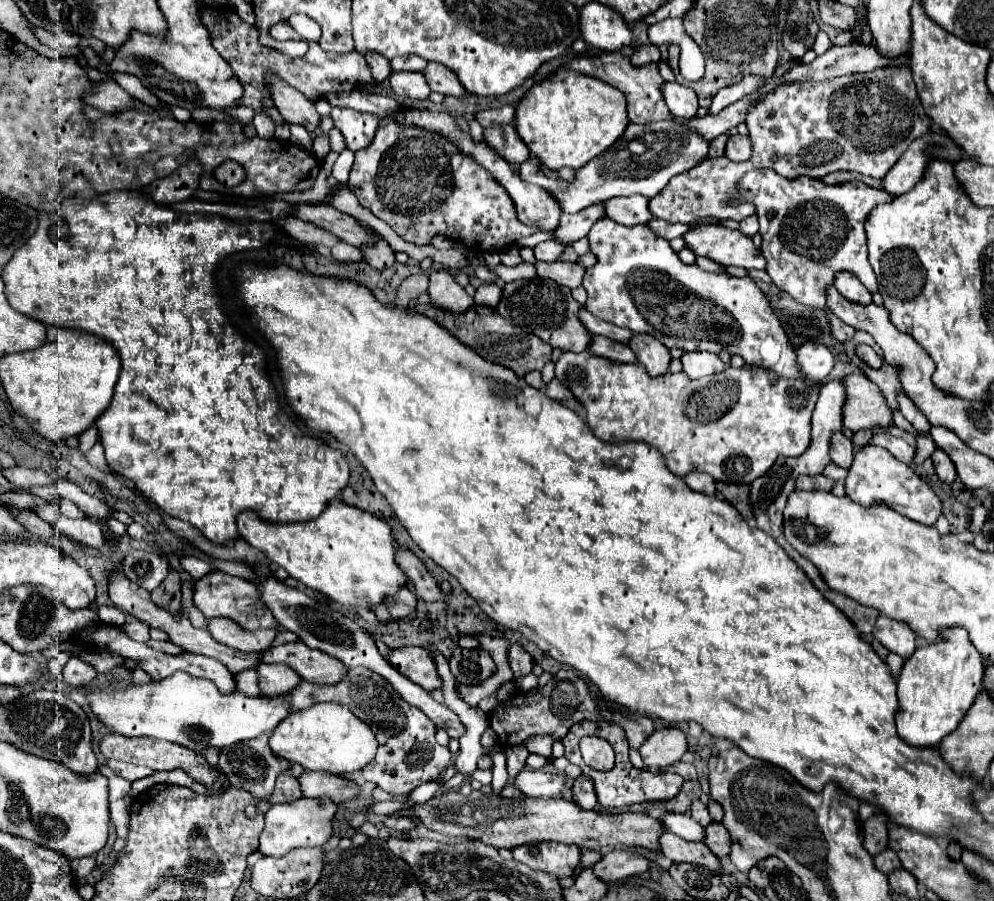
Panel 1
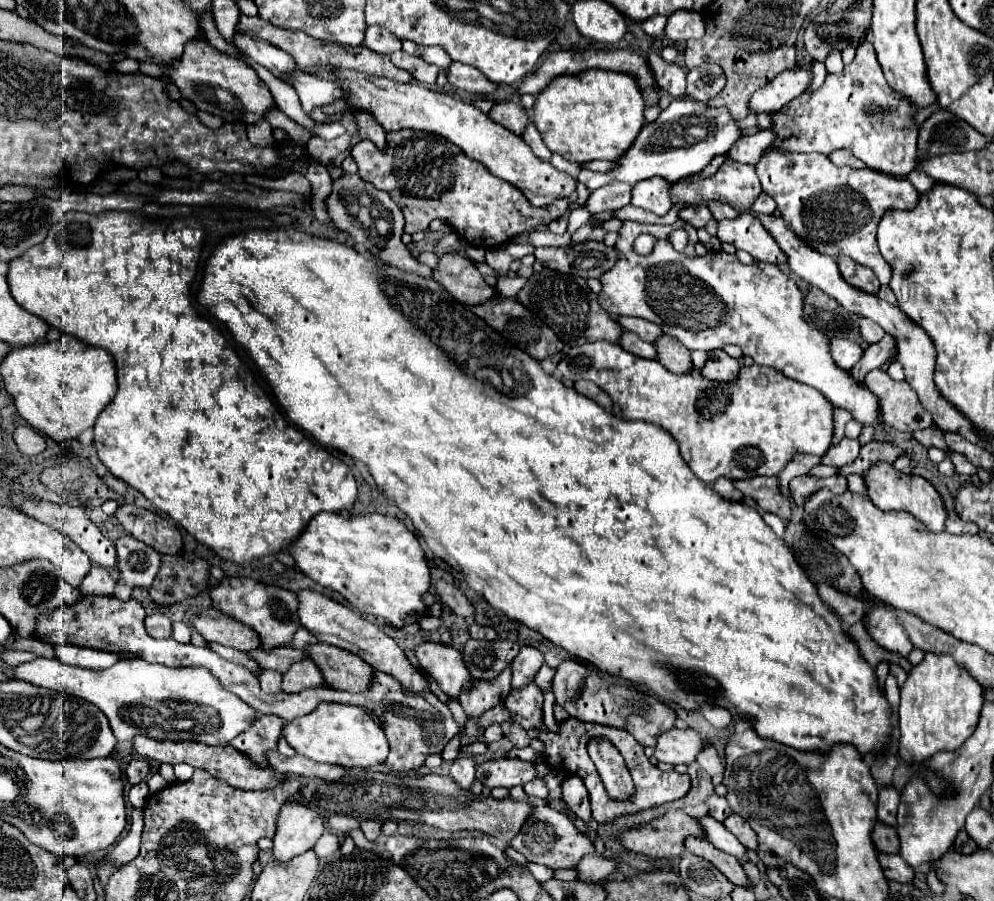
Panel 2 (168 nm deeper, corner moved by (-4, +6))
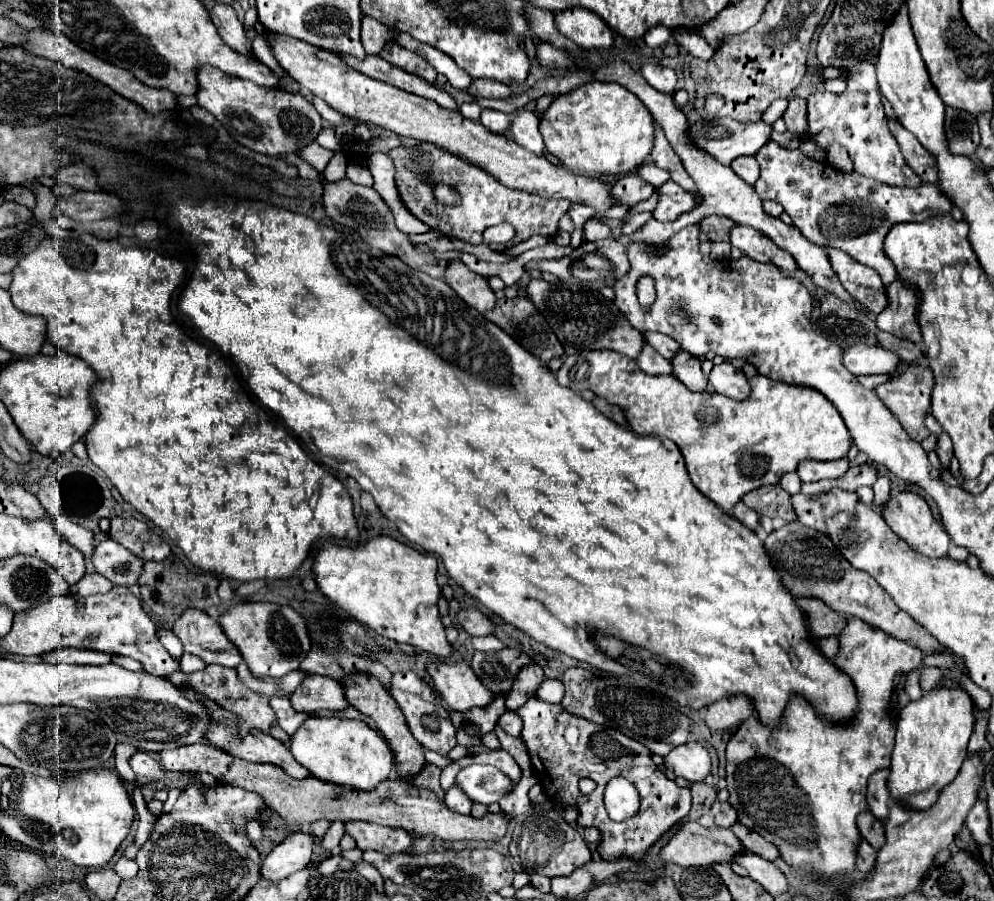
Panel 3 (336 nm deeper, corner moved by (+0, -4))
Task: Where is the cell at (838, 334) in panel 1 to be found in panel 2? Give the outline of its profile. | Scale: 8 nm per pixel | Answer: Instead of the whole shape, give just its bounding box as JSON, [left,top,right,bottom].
[859,319,883,343]

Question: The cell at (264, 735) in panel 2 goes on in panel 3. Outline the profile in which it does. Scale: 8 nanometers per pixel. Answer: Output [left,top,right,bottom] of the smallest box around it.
[181,665,275,735]

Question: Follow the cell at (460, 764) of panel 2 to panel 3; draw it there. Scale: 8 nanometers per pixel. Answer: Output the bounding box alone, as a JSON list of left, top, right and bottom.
[445,785,471,815]

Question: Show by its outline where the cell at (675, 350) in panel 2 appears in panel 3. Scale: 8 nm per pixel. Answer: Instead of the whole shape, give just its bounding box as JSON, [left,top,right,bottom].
[671,351,709,391]

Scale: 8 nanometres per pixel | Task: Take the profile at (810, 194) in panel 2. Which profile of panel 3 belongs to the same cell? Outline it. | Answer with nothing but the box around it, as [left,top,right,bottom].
[755,141,953,285]

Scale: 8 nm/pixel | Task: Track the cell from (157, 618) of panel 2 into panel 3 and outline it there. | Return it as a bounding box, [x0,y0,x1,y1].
[159,629,183,661]

